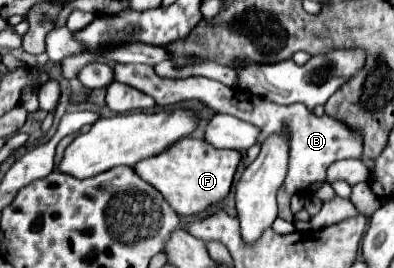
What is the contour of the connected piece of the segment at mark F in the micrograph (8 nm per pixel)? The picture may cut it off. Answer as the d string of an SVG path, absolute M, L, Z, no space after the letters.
M185 138L177 140L169 152L159 152L149 160L141 160L141 164L135 164L133 170L137 176L141 176L141 180L157 188L179 216L197 216L205 212L207 206L223 200L229 194L239 160L241 154L237 150L217 150L205 144L205 140Z

